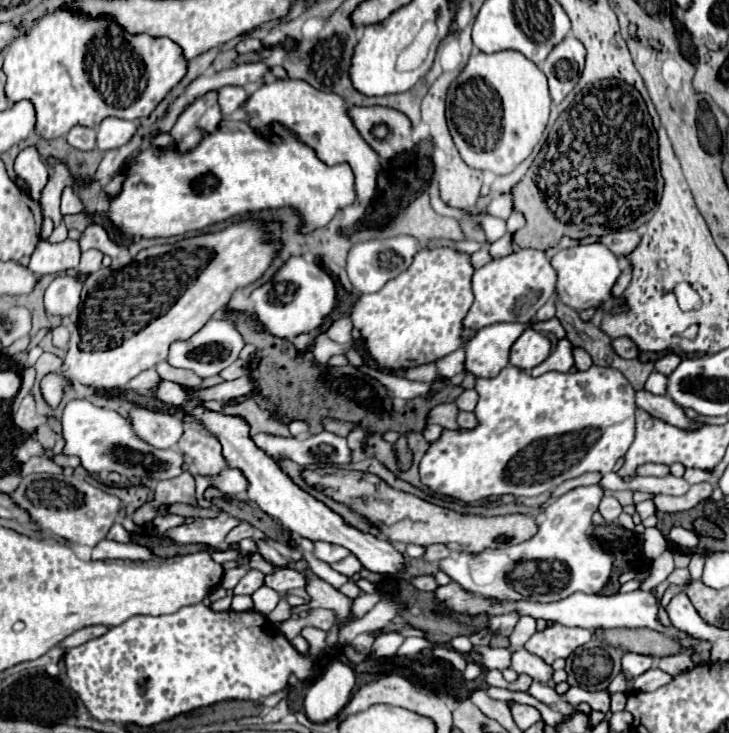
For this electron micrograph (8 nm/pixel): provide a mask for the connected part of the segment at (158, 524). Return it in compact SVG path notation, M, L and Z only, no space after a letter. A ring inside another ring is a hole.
M158 515L158 517L154 519L154 527L156 527L156 531L158 531L160 535L164 535L168 529L178 527L178 525L182 525L182 523L184 523L184 519L178 517L178 515Z

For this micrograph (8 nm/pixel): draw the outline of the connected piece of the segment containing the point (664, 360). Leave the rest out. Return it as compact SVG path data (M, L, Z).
M668 353L668 355L664 355L664 357L660 357L658 361L656 361L656 371L658 373L662 373L662 375L670 375L676 367L678 367L678 363L680 363L680 357L676 355L676 353Z

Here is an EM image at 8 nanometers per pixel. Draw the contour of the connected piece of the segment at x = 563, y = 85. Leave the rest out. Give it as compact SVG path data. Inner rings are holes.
M568 35L542 63L542 73L548 77L548 87L552 101L558 105L578 83L580 73L584 71L586 49L584 45Z

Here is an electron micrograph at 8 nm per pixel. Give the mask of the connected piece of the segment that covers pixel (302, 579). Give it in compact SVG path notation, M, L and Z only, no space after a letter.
M282 569L272 573L272 575L266 575L264 577L264 585L268 585L270 589L278 591L278 593L284 593L284 591L290 591L294 587L304 587L308 585L308 577L302 575L300 571L294 571L294 569Z

